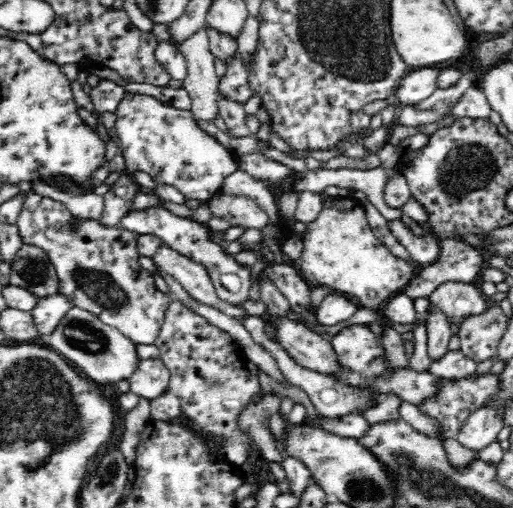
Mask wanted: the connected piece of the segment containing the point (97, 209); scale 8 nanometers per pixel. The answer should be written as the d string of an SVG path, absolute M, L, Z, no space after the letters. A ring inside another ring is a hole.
M41 182L32 184L33 191L43 197L50 197L60 201L69 209L75 217L83 219L94 219L100 221L104 210L104 197L94 192L73 196L68 193L61 193L58 189L41 185Z

